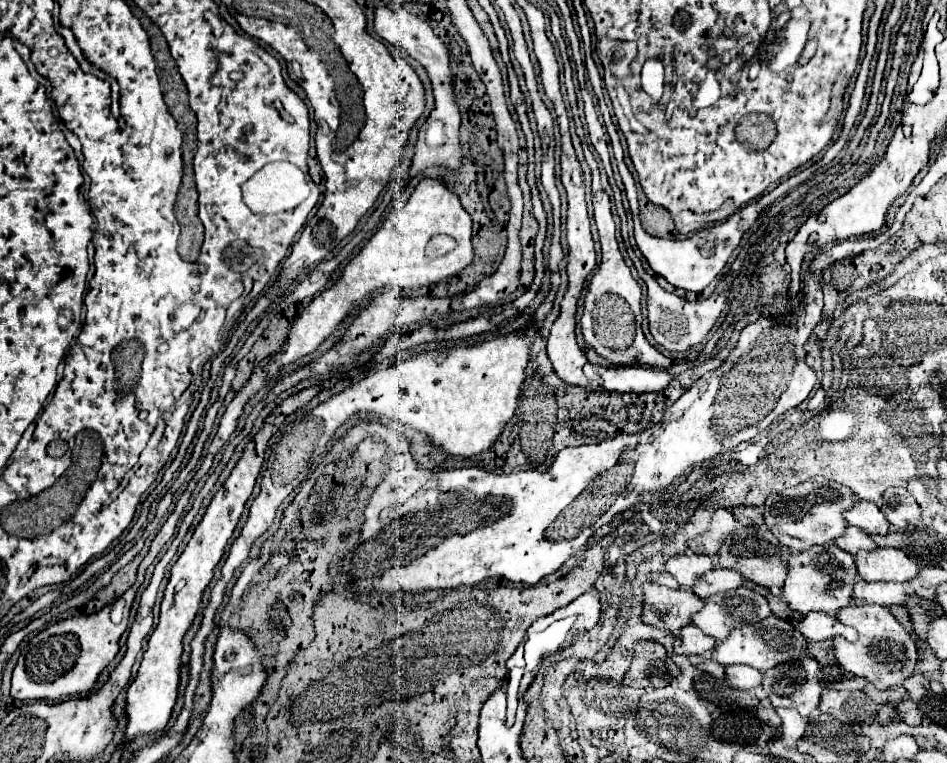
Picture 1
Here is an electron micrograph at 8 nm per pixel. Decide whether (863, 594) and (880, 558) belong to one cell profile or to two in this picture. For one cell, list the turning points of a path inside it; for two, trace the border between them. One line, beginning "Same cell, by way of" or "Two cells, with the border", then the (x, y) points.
Two cells, with the border (859, 577), (863, 579), (863, 581), (869, 583), (883, 582), (909, 584)

